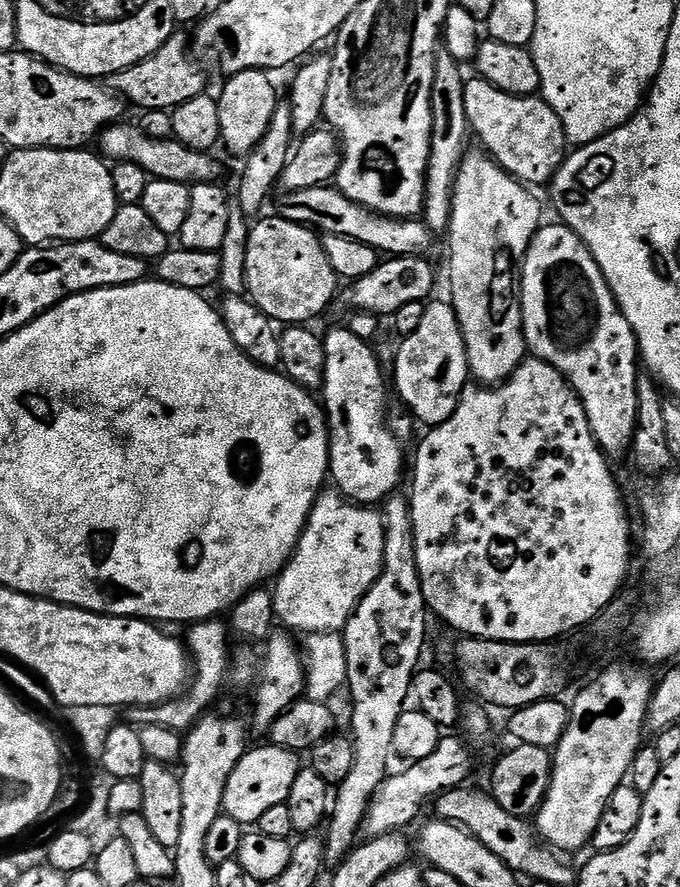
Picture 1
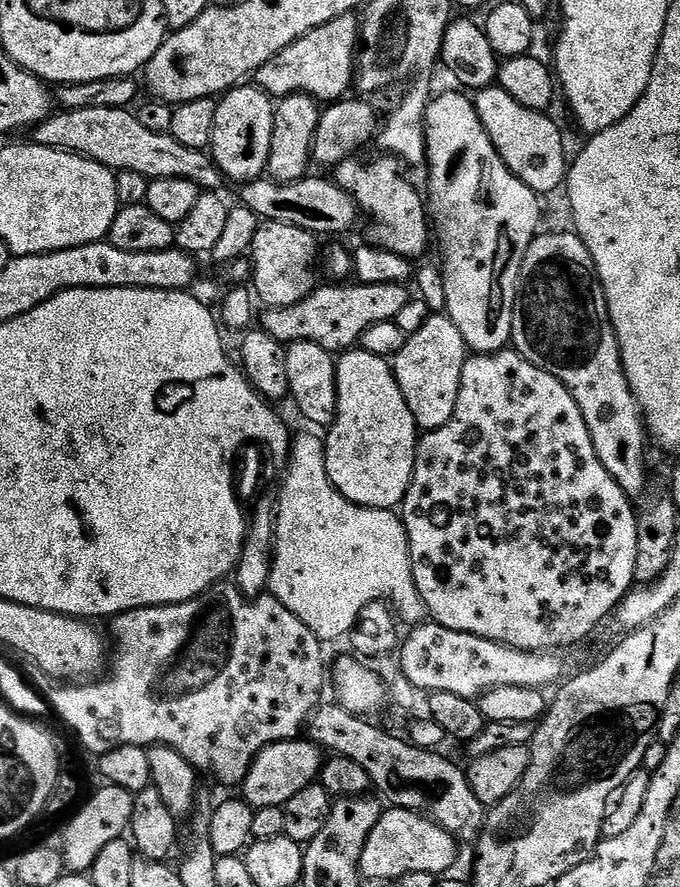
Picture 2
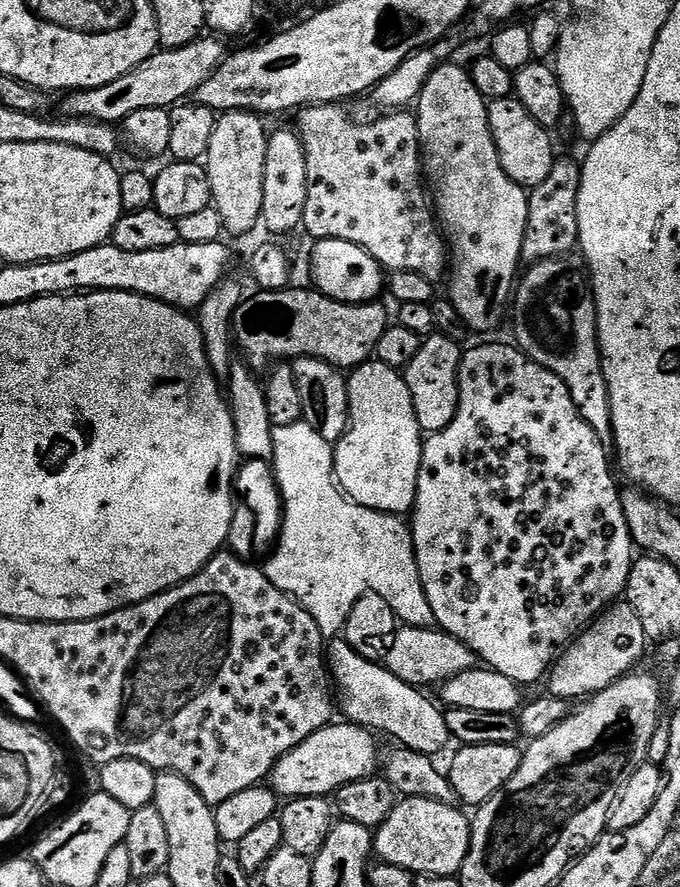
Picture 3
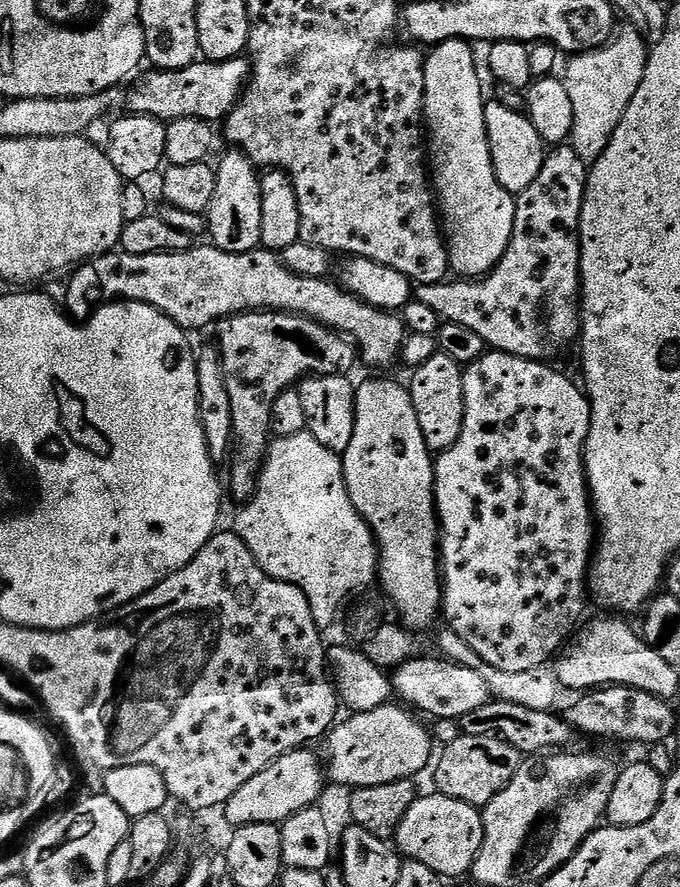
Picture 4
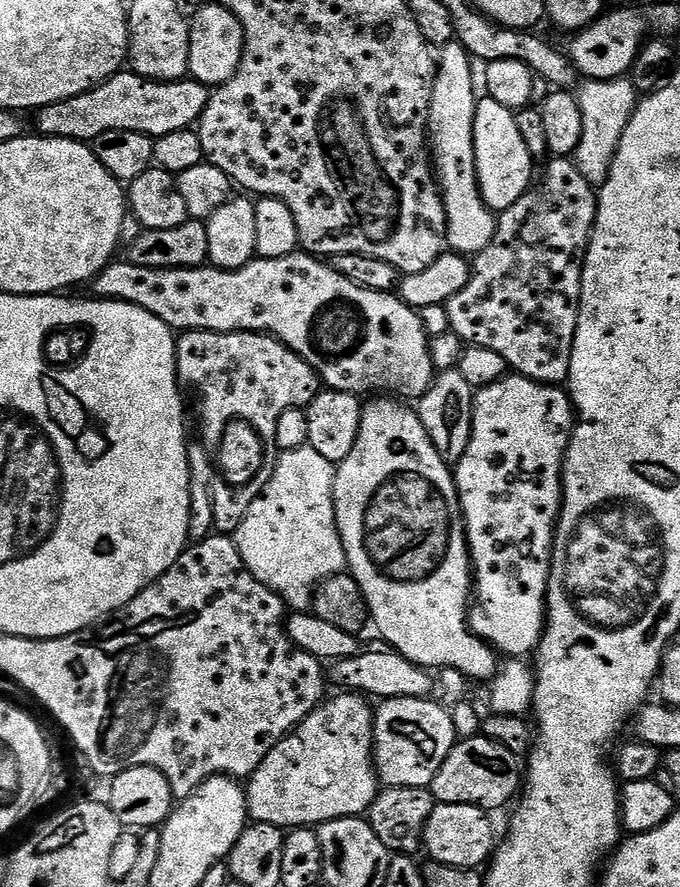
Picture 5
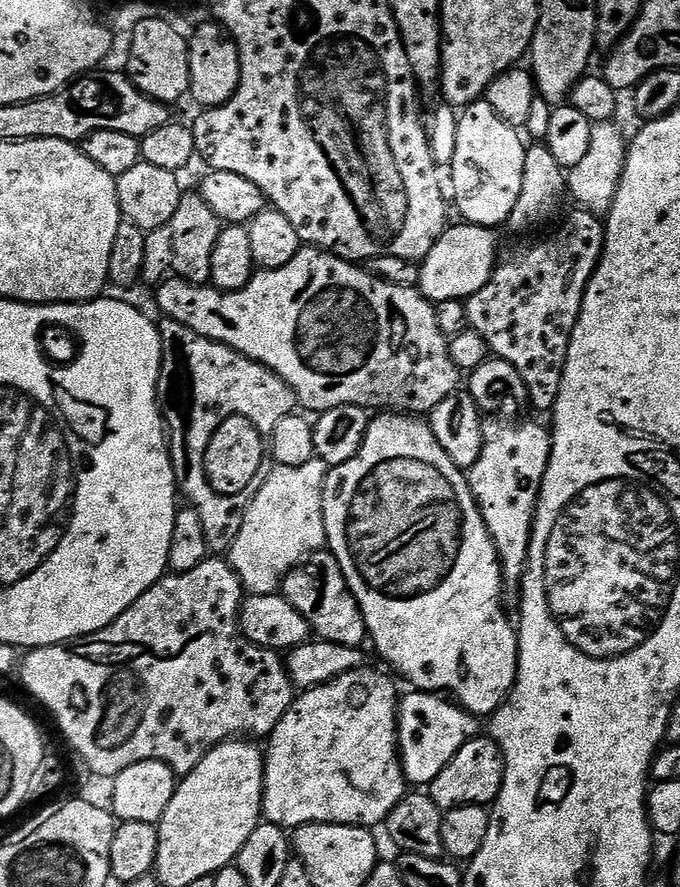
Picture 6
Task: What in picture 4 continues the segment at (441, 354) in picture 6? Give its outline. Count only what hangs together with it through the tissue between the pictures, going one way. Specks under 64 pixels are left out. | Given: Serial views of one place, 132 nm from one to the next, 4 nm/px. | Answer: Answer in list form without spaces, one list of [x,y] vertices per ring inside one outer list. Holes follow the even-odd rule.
[[[193,246],[185,252],[145,256],[113,250],[106,256],[97,256],[71,273],[68,304],[76,312],[82,311],[87,304],[100,306],[117,298],[124,302],[148,304],[164,312],[185,330],[204,328],[211,320],[219,322],[237,312],[296,312],[351,340],[363,363],[365,360],[376,368],[384,368],[401,359],[406,329],[399,315],[364,303],[331,279],[319,280],[294,274],[280,263],[275,252],[257,250],[230,254],[215,246],[207,247]]]

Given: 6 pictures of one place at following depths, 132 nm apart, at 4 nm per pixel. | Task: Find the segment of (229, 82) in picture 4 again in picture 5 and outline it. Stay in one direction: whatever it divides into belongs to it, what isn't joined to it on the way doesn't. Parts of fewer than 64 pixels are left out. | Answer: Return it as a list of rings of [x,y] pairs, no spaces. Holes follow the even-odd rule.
[[[121,70],[97,88],[91,88],[86,94],[78,94],[74,98],[66,98],[62,102],[54,102],[50,106],[39,109],[39,135],[53,136],[59,140],[78,140],[94,142],[102,134],[110,130],[134,130],[138,134],[146,134],[153,138],[174,134],[174,130],[192,128],[206,110],[210,95],[209,85],[199,84],[196,80],[147,80],[131,70]]]

